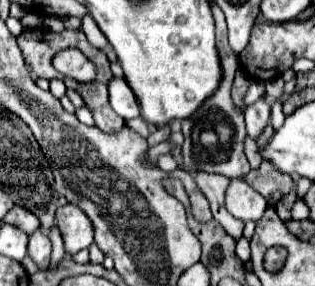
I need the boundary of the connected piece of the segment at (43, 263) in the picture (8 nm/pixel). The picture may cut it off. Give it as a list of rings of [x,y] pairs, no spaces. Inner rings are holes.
[[[35,231],[31,237],[29,237],[29,247],[27,247],[31,259],[39,265],[39,269],[47,269],[49,265],[49,255],[51,255],[51,241],[49,237],[43,233],[43,231]]]

